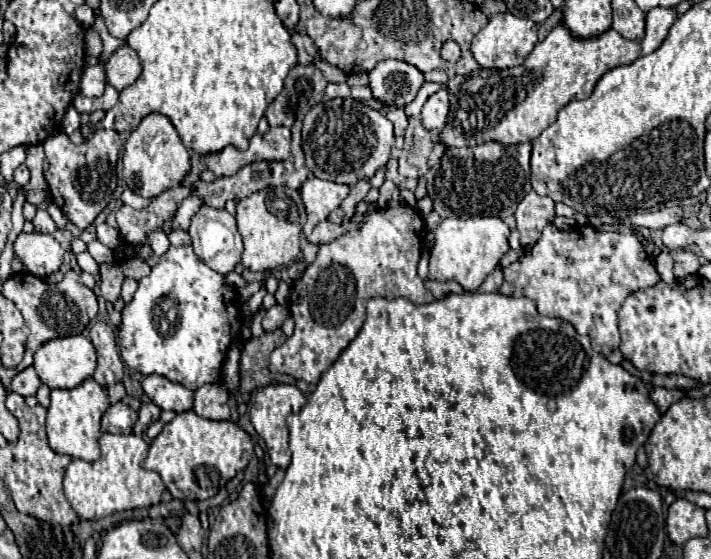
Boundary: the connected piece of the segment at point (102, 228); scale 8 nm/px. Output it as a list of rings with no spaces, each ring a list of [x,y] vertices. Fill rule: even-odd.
[[[100,224],[100,226],[96,226],[96,238],[104,244],[104,246],[108,246],[108,248],[118,248],[118,244],[120,244],[120,236],[118,236],[118,230],[116,228],[112,228],[112,226],[108,226],[108,224]]]

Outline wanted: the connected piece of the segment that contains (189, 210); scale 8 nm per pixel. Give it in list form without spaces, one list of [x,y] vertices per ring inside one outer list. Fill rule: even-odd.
[[[188,196],[188,198],[178,206],[170,228],[166,228],[164,232],[170,234],[170,232],[174,232],[174,230],[188,230],[188,224],[190,224],[192,216],[200,210],[200,206],[202,206],[202,198],[198,198],[198,196]]]

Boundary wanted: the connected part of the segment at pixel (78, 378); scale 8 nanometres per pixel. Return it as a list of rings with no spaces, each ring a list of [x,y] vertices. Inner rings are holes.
[[[78,334],[78,336],[68,336],[68,338],[56,338],[40,346],[34,354],[34,368],[48,388],[76,388],[84,380],[92,378],[96,370],[96,350],[92,342]]]

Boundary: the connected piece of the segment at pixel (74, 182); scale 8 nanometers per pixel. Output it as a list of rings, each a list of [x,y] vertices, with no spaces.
[[[114,130],[94,132],[94,136],[88,142],[78,146],[72,144],[62,132],[44,140],[46,160],[50,164],[44,174],[50,186],[52,200],[78,230],[86,230],[94,222],[100,210],[106,208],[110,194],[116,190],[116,162],[120,148],[122,142],[118,138],[118,132]]]

